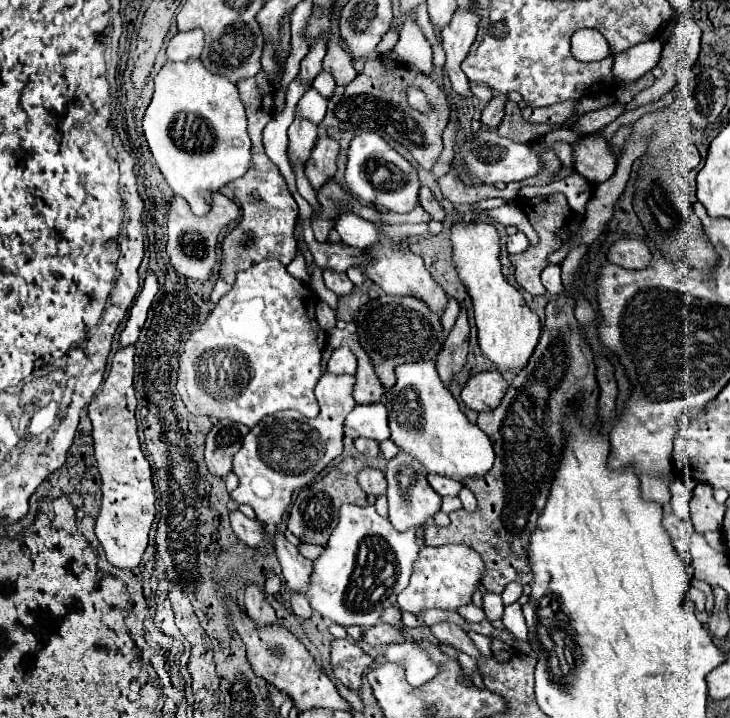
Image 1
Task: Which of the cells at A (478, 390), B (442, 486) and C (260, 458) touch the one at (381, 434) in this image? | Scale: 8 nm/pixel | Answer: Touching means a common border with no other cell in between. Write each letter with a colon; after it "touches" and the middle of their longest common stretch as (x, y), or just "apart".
A: apart
B: apart
C: touches (347, 415)

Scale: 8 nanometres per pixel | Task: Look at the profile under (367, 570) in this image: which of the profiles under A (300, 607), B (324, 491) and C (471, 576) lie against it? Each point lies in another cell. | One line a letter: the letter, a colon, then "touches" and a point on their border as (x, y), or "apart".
A: touches (309, 602)
B: touches (338, 518)
C: touches (410, 576)

